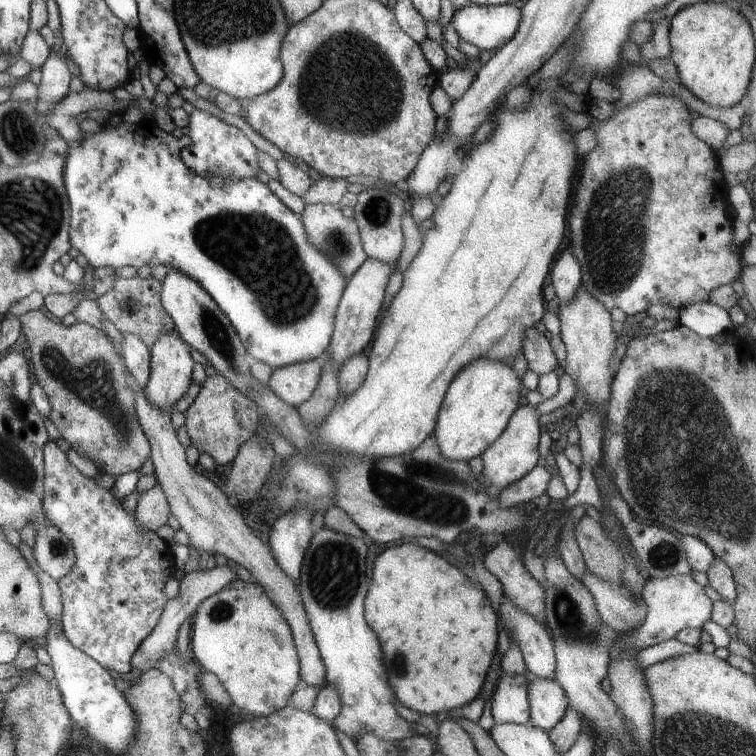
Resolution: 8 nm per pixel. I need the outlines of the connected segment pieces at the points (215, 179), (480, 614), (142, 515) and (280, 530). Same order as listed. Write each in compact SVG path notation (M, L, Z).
M142 118L141 121L137 123L127 123L122 120L122 122L118 125L110 125L109 123L102 126L99 132L96 133L84 133L82 132L82 136L80 139L76 139L70 142L70 148L67 150L63 177L65 182L65 187L67 190L67 197L70 201L70 222L69 222L69 241L72 247L76 248L78 252L84 254L87 258L89 265L88 268L106 268L106 266L110 266L110 268L122 268L122 266L134 266L134 268L139 269L146 266L158 266L158 264L164 264L168 266L170 269L177 270L179 273L185 274L187 277L193 278L196 282L199 282L201 287L204 290L207 290L210 293L210 296L214 298L216 304L222 309L222 312L226 314L228 320L232 323L232 326L236 329L238 333L239 339L244 343L248 355L251 357L252 361L262 361L266 364L269 364L272 368L277 369L278 367L288 366L294 363L309 361L315 358L318 358L320 355L326 352L328 345L331 341L331 336L333 335L333 330L335 327L335 312L337 311L337 306L339 305L340 299L342 295L345 293L347 278L345 274L338 268L338 265L324 252L321 251L317 246L314 246L307 237L306 229L304 228L304 223L302 222L301 216L298 213L294 213L270 188L266 183L262 183L256 177L246 177L241 179L221 179L220 175L212 175L211 177L207 177L206 175L198 174L193 170L190 170L190 167L186 166L186 163L182 160L181 152L183 148L190 145L191 141L188 137L187 133L182 135L182 137L177 138L172 135L172 133L166 133L164 130L157 127L156 122L153 119Z
M402 543L390 546L379 554L372 568L372 580L365 598L365 619L368 626L380 638L382 644L383 663L386 669L387 681L393 688L396 698L409 709L419 712L420 714L438 713L443 716L446 712L460 712L460 709L477 698L481 694L482 685L487 680L488 670L492 666L492 660L497 652L498 642L498 616L492 608L490 599L486 596L480 584L476 585L470 578L443 556L439 556L430 549L425 549L420 545L411 543Z
M156 483L153 488L144 491L137 502L135 517L142 529L156 532L167 524L171 515L169 502L162 487Z
M306 507L286 511L276 518L269 532L269 542L276 562L299 584L301 566L307 546L314 536L312 518L315 512Z

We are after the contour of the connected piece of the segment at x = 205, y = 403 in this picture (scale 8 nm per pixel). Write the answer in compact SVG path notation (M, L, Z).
M220 373L207 376L194 402L185 410L183 424L191 444L199 453L206 452L222 466L230 466L239 449L257 430L260 408L256 401L236 390Z

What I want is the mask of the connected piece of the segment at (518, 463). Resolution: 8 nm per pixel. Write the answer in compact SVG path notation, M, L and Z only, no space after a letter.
M529 403L519 406L514 411L502 434L499 434L498 438L494 439L494 442L491 442L490 446L487 446L481 454L484 462L481 476L486 486L496 485L502 490L509 484L520 480L538 465L538 458L540 458L538 443L540 442L540 432L542 432L540 418L536 408Z

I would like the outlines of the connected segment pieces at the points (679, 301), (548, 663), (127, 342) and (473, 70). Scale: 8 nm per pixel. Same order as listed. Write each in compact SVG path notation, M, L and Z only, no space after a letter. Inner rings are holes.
M651 92L651 93L650 93L650 94L647 94L647 95L644 95L644 96L643 96L643 97L640 97L640 98L639 98L639 99L638 99L638 100L635 100L635 101L634 101L634 102L633 102L633 103L630 103L630 104L629 104L629 105L626 105L626 106L621 106L621 107L618 107L618 108L617 108L617 109L616 109L616 110L615 110L615 111L614 111L614 112L613 112L613 113L612 113L612 116L609 116L609 119L604 119L604 120L600 120L600 119L597 119L597 118L596 118L596 117L594 117L594 120L592 120L592 122L590 122L590 124L592 124L592 126L590 126L590 128L592 128L592 132L594 132L594 134L596 134L596 140L597 140L597 144L596 144L596 148L594 148L594 150L592 150L592 152L590 152L590 154L586 154L586 158L584 158L584 166L582 166L582 170L596 170L596 172L594 172L594 180L592 180L592 182L590 182L590 184L588 184L588 182L584 182L584 186L580 186L580 188L576 188L576 190L574 190L574 198L572 198L572 210L570 210L570 220L568 220L568 222L570 222L570 232L572 232L572 234L570 234L570 245L569 245L569 247L570 247L570 248L571 248L571 249L572 249L572 250L573 250L573 253L574 253L574 254L575 254L575 257L576 257L576 258L577 258L577 259L578 259L578 260L579 260L579 261L580 261L580 266L581 266L581 273L582 273L582 278L581 278L581 280L582 280L582 282L581 282L581 285L582 285L582 286L583 286L583 287L584 287L584 288L585 288L585 289L586 289L586 290L587 290L587 291L588 291L588 292L589 292L589 293L590 293L590 294L591 294L591 295L592 295L592 296L593 296L593 297L594 297L594 298L597 298L597 301L600 301L600 302L601 302L601 303L602 303L602 304L603 304L603 305L604 305L604 306L605 306L605 307L606 307L606 308L607 308L607 309L608 309L608 310L609 310L609 311L610 311L610 310L612 310L612 308L620 308L620 310L623 310L623 311L624 311L624 312L625 312L625 314L626 314L626 315L634 315L634 314L638 314L638 312L644 312L644 311L645 311L645 312L646 312L646 310L647 310L647 309L648 309L648 307L649 307L649 306L650 306L650 305L651 305L651 304L655 304L655 303L663 303L663 304L664 304L664 303L666 303L666 304L669 304L669 305L670 305L670 306L673 306L673 307L676 307L676 308L679 308L679 309L681 309L681 308L682 308L682 307L685 307L685 306L688 306L688 305L689 305L689 304L692 304L692 303L695 303L695 302L702 302L702 301L708 301L708 300L709 300L709 294L710 294L710 291L711 291L711 290L712 290L712 289L715 289L715 288L718 288L718 287L719 287L719 286L722 286L722 285L728 285L728 284L732 284L732 283L733 283L733 282L734 282L734 281L736 281L736 280L737 280L737 279L738 279L738 278L739 278L739 276L740 276L740 274L741 274L741 270L742 270L742 266L743 266L743 264L742 264L742 262L741 262L741 258L740 258L740 256L742 256L742 251L741 251L741 254L740 254L740 255L738 255L738 254L737 254L737 253L736 253L736 252L735 252L735 250L734 250L734 246L733 246L733 242L734 242L734 235L733 235L733 221L732 221L732 218L731 218L731 217L730 217L730 214L728 214L728 212L727 212L727 207L728 207L728 206L729 206L729 200L728 200L728 192L727 192L727 189L728 189L728 187L727 187L727 185L726 185L726 184L725 184L725 183L724 183L724 181L723 181L723 180L722 180L722 173L723 173L723 171L724 171L724 170L723 170L723 168L722 168L722 167L721 167L721 162L720 162L720 157L719 157L719 156L718 156L718 155L717 155L717 153L716 153L716 151L715 151L715 150L714 150L714 149L713 149L713 148L712 148L712 147L711 147L711 146L708 146L708 144L706 144L706 143L705 143L705 142L704 142L704 141L703 141L703 140L702 140L702 139L699 139L699 138L698 138L698 137L697 137L697 136L696 136L696 135L695 135L695 134L694 134L694 131L693 131L693 126L692 126L692 123L691 123L691 122L692 122L692 121L693 121L693 119L692 119L692 115L690 115L690 111L689 111L689 109L690 109L690 108L689 108L689 106L688 106L688 105L687 105L687 103L686 103L686 102L684 102L684 101L683 101L683 100L682 100L682 99L681 99L681 98L678 98L678 97L677 97L677 96L676 96L676 95L669 95L669 94L666 94L666 93L655 93L655 92Z
M504 592L503 596L504 598L499 606L501 620L511 642L520 647L528 673L531 676L534 676L534 678L544 677L555 680L556 659L555 644L552 634L550 634L550 632L539 623L538 619L532 617L529 612L525 612L524 609L515 606L515 604L505 596Z
M122 333L120 345L121 356L125 366L138 387L144 388L148 382L151 369L151 350L147 344L134 333Z
M466 57L468 60L465 68L458 66L448 70L448 72L436 72L437 82L439 82L452 101L460 98L468 90L481 67L479 59Z

